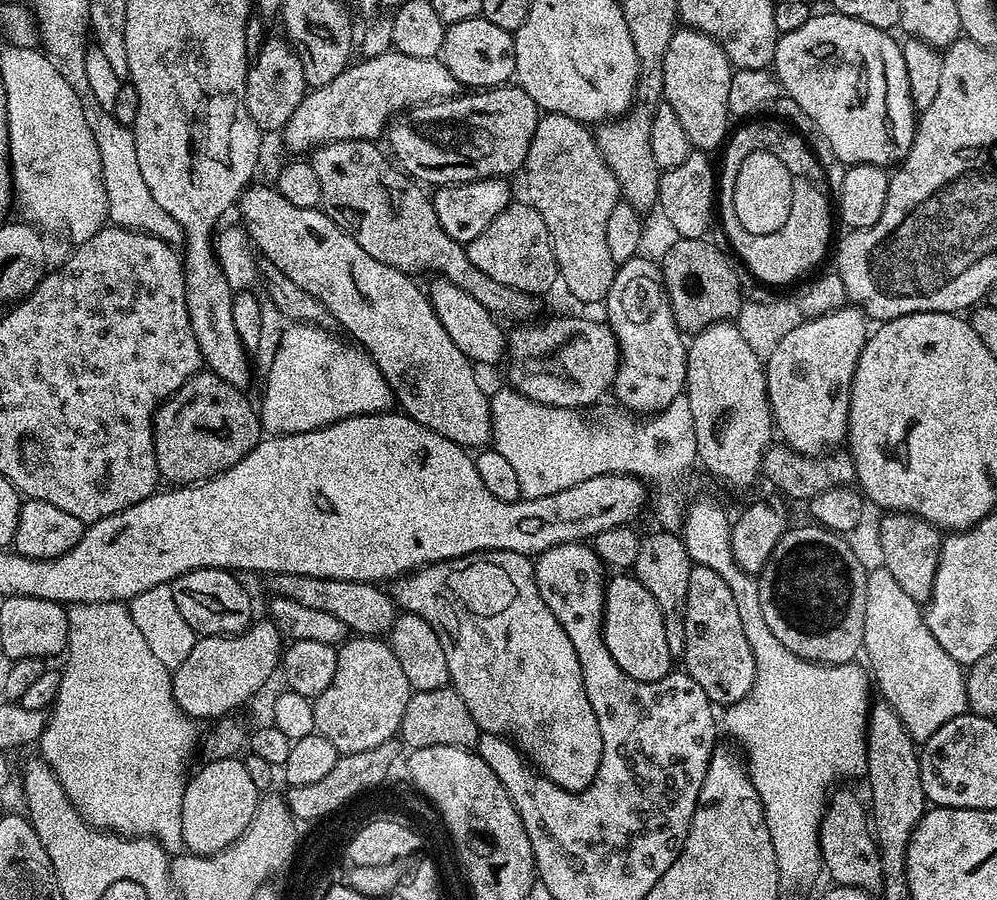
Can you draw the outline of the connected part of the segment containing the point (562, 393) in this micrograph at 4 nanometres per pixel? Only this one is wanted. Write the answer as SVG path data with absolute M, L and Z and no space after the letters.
M560 316L557 320L544 320L539 322L524 322L516 328L513 332L509 331L506 336L506 365L508 364L508 380L507 383L511 387L516 388L526 398L534 398L534 402L542 402L546 406L558 406L559 408L574 408L577 410L587 409L587 404L592 404L604 391L611 389L616 383L616 371L620 365L620 347L616 341L616 335L612 329L608 327L607 323L596 320L587 320L584 316Z

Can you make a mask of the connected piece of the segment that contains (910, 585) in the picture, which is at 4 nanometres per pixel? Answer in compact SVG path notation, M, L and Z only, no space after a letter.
M885 511L880 520L880 556L882 567L898 581L898 586L918 602L927 602L934 586L934 574L938 570L941 529L912 512Z

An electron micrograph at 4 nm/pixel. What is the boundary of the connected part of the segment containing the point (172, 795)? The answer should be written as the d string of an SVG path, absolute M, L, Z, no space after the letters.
M115 600L71 605L68 634L72 637L66 649L68 661L60 672L60 689L50 709L48 725L38 741L39 755L52 767L58 782L62 782L62 790L66 790L86 823L121 836L147 836L158 841L169 857L181 855L185 851L182 798L189 775L188 759L198 748L202 732L196 729L197 721L184 713L175 700L173 673L150 650L131 618L127 603Z

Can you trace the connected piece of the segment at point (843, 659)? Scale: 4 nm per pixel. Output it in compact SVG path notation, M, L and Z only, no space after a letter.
M808 522L805 528L789 527L781 537L769 560L758 575L754 595L762 606L766 626L786 650L798 658L813 660L816 664L850 664L861 655L866 626L866 582L868 572L856 552L843 535Z

